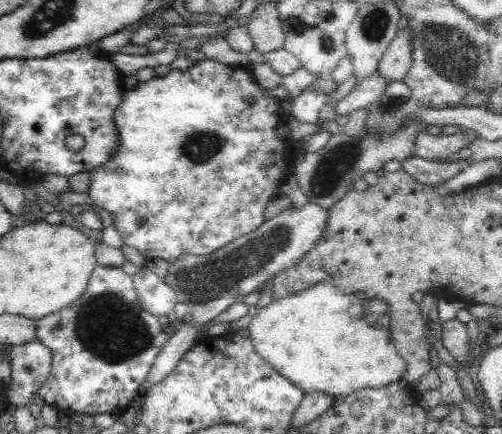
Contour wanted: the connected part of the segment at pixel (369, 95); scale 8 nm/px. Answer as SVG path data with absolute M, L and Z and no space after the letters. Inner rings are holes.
M380 72L371 73L361 84L356 84L344 98L334 102L336 115L349 115L356 109L372 105L374 101L378 101L378 97L382 97L388 84L388 80L380 76Z

